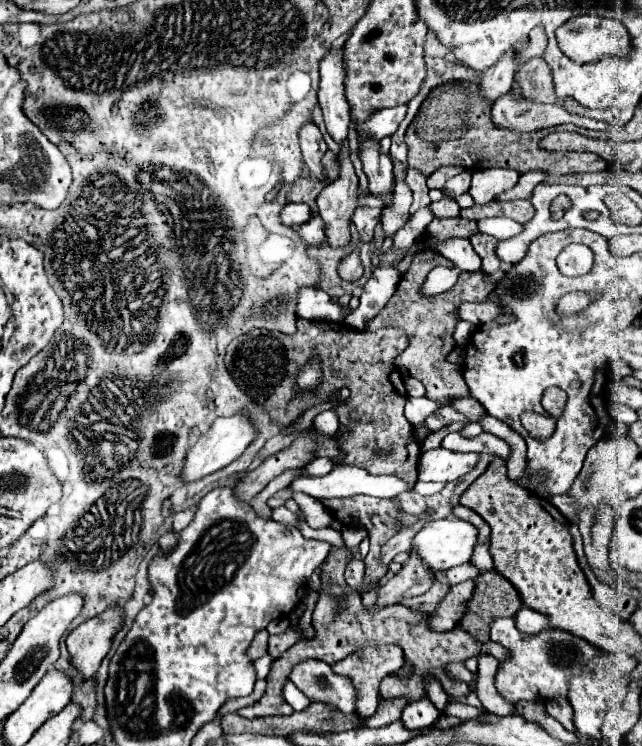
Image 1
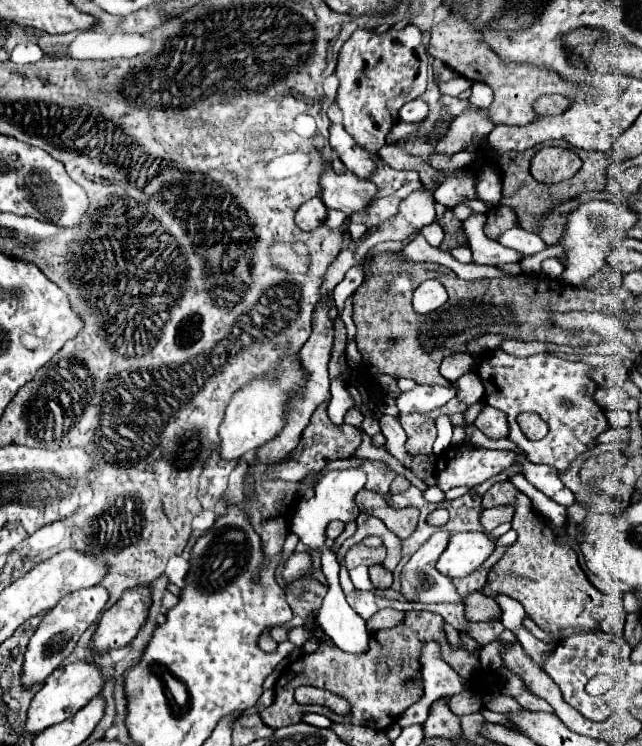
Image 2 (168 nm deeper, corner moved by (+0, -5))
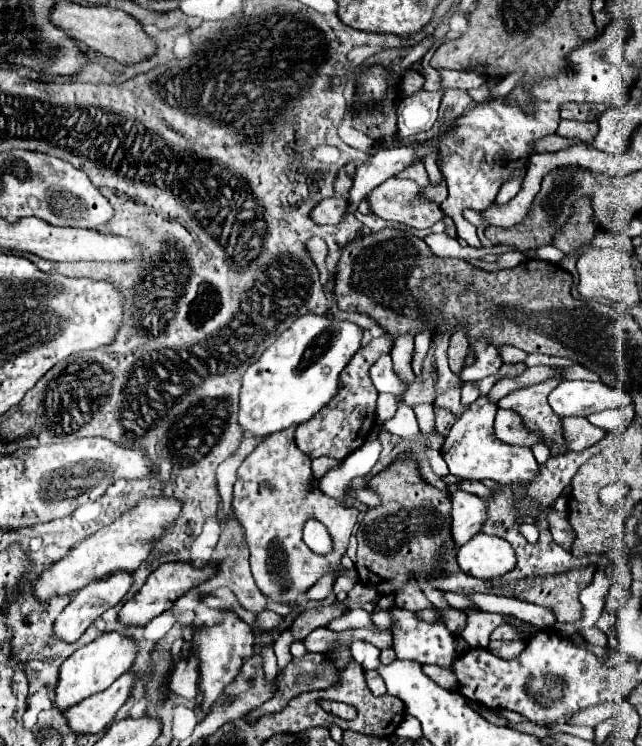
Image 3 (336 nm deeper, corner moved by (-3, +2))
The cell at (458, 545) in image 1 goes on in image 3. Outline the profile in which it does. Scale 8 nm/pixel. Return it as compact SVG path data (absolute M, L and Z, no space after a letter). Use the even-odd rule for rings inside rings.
M485 532L475 534L457 554L459 568L479 580L493 580L515 566L515 552L507 540Z

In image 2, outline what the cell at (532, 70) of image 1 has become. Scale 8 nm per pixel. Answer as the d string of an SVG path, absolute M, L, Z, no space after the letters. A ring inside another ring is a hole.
M544 95L534 103L534 109L538 115L560 115L568 105L572 103L562 95Z

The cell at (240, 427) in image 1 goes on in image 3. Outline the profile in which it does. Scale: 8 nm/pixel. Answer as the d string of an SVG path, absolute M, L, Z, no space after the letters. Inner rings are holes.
M333 316L297 318L243 376L239 426L249 436L269 436L291 424L307 422L337 392L341 370L359 350L361 328Z

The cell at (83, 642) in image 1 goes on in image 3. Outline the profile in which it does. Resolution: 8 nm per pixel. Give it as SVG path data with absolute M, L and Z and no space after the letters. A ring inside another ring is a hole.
M167 562L161 564L159 568L155 568L149 578L145 580L143 588L123 604L121 612L119 612L119 622L123 626L143 626L147 622L151 622L155 616L163 614L165 610L171 608L171 602L177 600L181 594L185 594L189 588L197 586L199 582L205 582L211 576L211 568L193 568L187 562Z

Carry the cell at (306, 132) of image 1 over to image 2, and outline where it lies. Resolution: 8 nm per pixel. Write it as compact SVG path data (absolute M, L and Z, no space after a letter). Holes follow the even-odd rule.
M330 165L320 179L322 201L328 209L344 211L346 215L362 213L368 209L370 201L378 195L378 187L372 181L358 181L352 173L336 175Z

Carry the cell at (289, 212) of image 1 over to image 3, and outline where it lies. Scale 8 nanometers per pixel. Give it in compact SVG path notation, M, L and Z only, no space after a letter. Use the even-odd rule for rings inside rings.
M325 198L317 206L313 206L309 218L315 224L337 224L347 212L347 200L345 198Z

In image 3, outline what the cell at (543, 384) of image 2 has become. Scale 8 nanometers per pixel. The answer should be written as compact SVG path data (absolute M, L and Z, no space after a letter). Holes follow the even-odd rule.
M553 368L557 374L545 382L531 384L525 388L517 388L509 392L505 398L501 398L497 404L501 408L509 408L517 412L523 418L523 424L529 432L533 432L533 426L539 428L539 434L543 440L549 442L551 456L563 456L567 454L567 438L563 434L563 418L555 414L547 402L547 396L551 390L563 382L563 368Z

